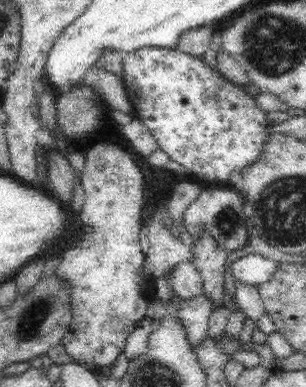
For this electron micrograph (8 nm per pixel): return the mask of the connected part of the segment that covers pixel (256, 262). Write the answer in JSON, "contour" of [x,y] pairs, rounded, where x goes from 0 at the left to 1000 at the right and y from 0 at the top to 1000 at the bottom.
{"contour":[[[810,656],[761,677],[755,705],[765,721],[784,721],[807,736],[850,736],[876,729],[918,685],[853,656]]]}

